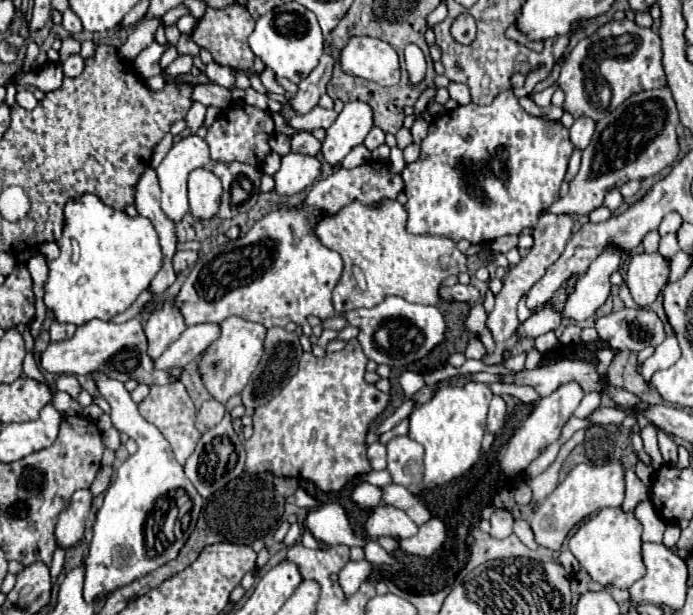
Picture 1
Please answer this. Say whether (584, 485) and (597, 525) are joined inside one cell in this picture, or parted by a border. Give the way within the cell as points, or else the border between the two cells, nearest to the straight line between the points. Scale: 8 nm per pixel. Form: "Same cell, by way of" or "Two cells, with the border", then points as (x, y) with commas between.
Two cells, with the border (567, 541), (570, 534), (587, 517), (595, 515), (595, 513), (604, 508), (622, 505)

